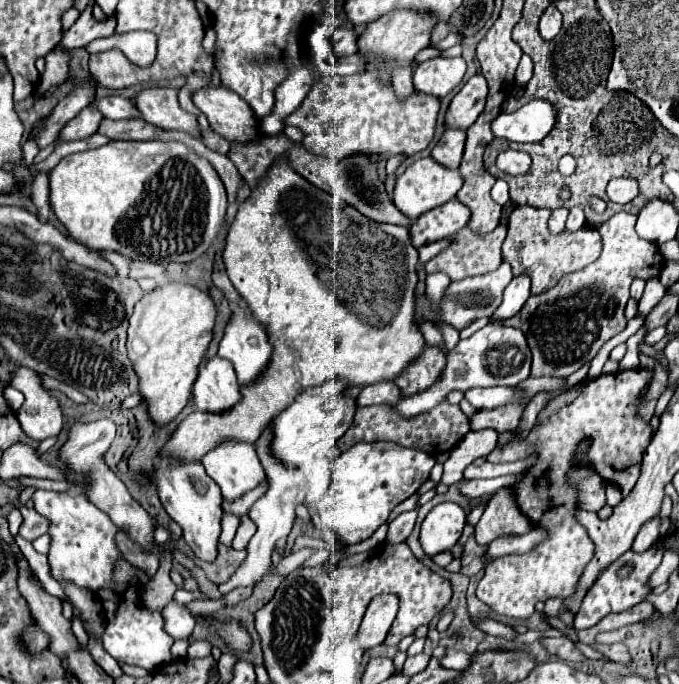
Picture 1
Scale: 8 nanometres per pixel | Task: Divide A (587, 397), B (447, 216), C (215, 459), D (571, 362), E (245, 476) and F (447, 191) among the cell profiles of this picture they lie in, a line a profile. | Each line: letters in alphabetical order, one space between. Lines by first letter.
A
B
C E
D
F

